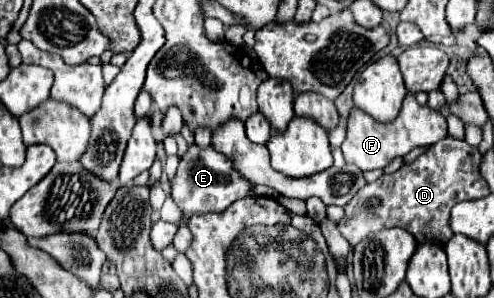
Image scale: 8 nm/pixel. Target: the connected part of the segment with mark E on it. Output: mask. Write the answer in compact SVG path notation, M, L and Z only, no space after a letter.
M197 143L189 145L185 155L179 157L179 167L175 177L169 181L169 187L175 205L181 207L183 223L187 223L189 217L193 217L193 213L221 213L231 203L255 195L251 193L255 185L251 185L251 181L243 181L243 177L239 177L239 173L231 169L231 161L227 161L223 153L219 153L213 145L203 149Z

